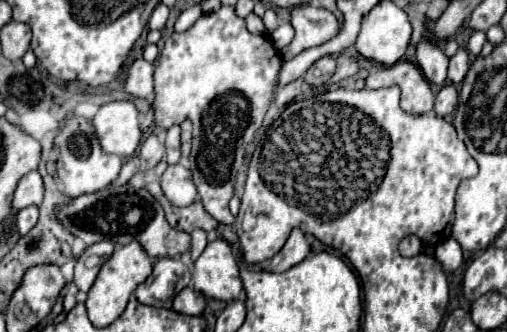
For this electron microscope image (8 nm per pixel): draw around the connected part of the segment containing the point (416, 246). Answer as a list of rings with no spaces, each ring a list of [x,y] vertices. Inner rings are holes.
[[[408,235],[400,241],[400,253],[404,257],[414,257],[420,251],[422,251],[422,241],[416,235]]]

